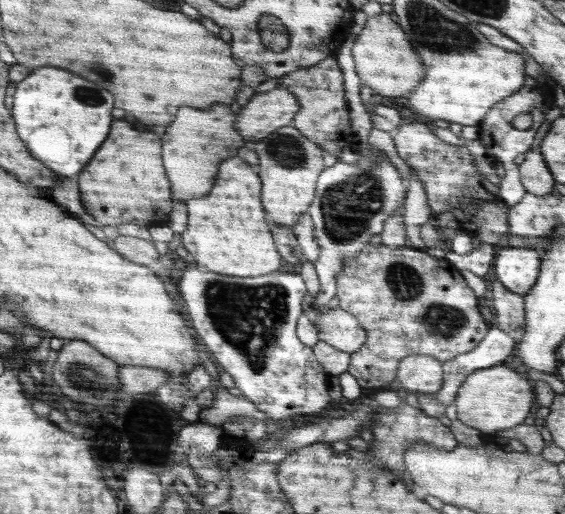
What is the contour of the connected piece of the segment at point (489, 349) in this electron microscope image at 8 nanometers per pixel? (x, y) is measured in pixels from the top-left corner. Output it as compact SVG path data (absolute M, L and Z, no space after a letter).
M493 325L482 343L472 349L471 352L463 353L454 360L443 362L445 379L443 387L438 393L431 393L430 397L438 403L448 407L455 400L458 388L466 380L466 376L475 371L489 368L504 362L508 355L513 354L517 342L511 333Z

